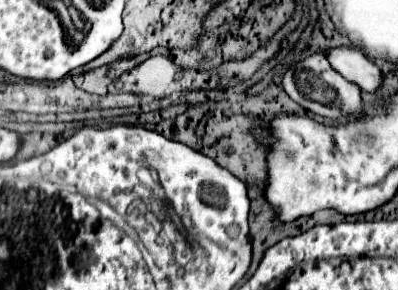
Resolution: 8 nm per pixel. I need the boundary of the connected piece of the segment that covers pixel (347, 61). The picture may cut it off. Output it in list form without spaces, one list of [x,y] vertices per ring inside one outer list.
[[[340,45],[340,47],[328,47],[324,49],[324,55],[330,63],[330,67],[340,73],[346,81],[356,83],[362,91],[376,93],[382,87],[382,75],[380,69],[366,59],[366,55],[360,49]]]

